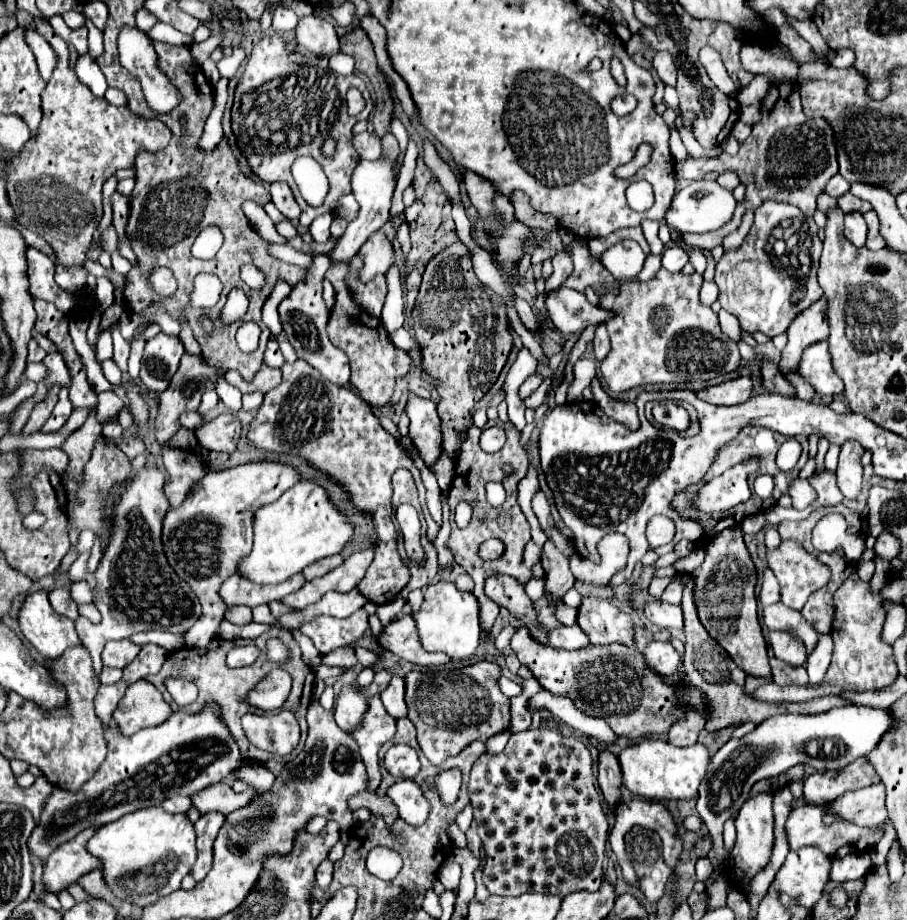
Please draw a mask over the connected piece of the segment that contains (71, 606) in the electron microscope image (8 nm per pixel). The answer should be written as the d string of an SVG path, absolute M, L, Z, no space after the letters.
M56 588L56 590L52 590L52 592L48 594L48 598L50 598L52 608L54 608L58 614L62 614L62 616L66 616L66 618L70 618L70 620L76 620L78 610L76 610L76 602L74 602L74 600L70 598L70 594L68 594L68 588Z

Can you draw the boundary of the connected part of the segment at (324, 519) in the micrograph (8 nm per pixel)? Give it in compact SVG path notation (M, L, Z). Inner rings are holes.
M302 480L286 490L276 502L264 506L254 516L254 548L238 566L238 574L252 578L256 584L276 584L302 572L316 560L340 554L354 536L350 518L330 502L324 486Z

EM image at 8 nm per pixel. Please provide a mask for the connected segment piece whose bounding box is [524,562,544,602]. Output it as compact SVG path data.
M540 562L538 564L534 564L534 576L532 576L532 580L526 584L526 594L530 596L530 600L532 602L536 602L542 594L544 594L544 570L542 570L542 566L540 566Z

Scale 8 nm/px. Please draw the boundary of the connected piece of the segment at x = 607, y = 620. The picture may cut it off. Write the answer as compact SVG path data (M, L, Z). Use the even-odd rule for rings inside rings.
M584 598L578 608L578 626L590 638L592 644L612 644L618 642L636 650L634 642L634 622L628 612L622 612L608 600Z

